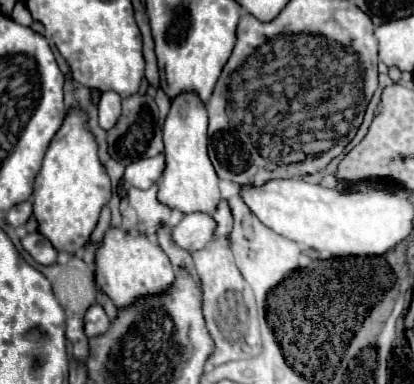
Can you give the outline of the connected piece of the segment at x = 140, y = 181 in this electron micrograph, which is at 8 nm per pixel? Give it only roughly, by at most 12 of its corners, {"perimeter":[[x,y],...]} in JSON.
{"perimeter":[[163,154],[133,162],[123,180],[135,188],[149,188],[159,180]]}

